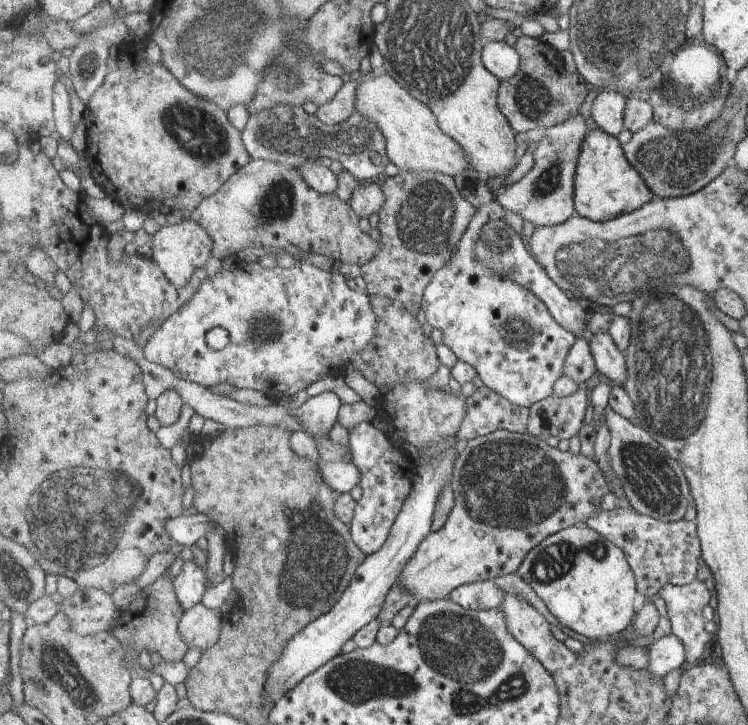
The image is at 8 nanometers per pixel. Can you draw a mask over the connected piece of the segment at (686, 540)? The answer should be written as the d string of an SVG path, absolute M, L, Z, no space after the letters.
M623 504L609 512L600 509L598 511L599 515L594 515L585 524L605 535L625 551L636 573L641 599L647 596L653 597L666 584L685 586L696 580L699 560L703 556L696 521L681 519L672 523L663 522Z

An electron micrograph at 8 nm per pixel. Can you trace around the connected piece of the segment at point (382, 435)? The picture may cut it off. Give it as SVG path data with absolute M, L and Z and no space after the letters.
M370 422L359 423L351 430L351 461L360 470L362 496L358 500L354 521L350 529L357 546L367 555L380 551L411 494L417 473L413 458L397 448L390 433L382 432Z

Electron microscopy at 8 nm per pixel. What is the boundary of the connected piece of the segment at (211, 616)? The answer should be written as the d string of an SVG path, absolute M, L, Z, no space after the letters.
M202 603L195 608L185 610L179 622L179 632L183 642L189 648L199 647L203 651L215 646L225 627L225 617L227 617L226 612L210 609Z

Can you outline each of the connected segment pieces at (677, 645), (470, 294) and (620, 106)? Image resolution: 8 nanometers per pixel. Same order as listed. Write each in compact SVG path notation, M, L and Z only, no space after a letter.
M673 632L657 639L649 646L649 662L647 666L657 679L665 678L675 669L683 669L687 666L687 655L685 643Z
M497 200L477 208L469 230L464 234L451 260L437 272L433 282L426 288L422 306L427 322L442 331L443 343L457 359L468 362L477 369L483 385L496 390L516 405L532 407L536 402L554 394L556 382L563 376L567 366L568 354L579 338L552 315L541 297L521 283L502 277L478 259L476 246L483 227L492 219L504 218L506 212Z
M603 90L592 105L591 117L596 126L606 133L619 136L624 130L624 114L629 97L613 90Z

